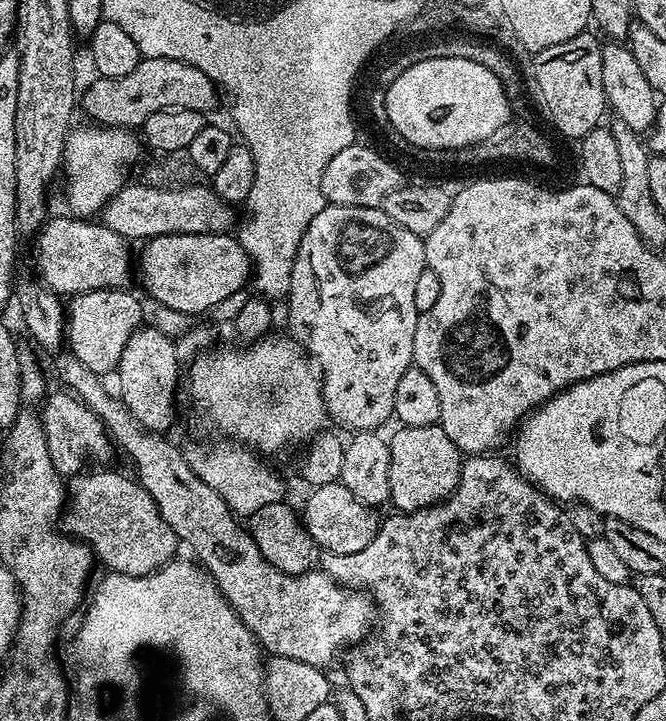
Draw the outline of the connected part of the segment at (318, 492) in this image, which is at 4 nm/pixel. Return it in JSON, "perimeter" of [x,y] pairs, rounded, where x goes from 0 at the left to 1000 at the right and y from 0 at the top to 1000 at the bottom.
{"perimeter":[[[517,671],[477,673],[464,682],[456,710],[453,705],[453,720],[476,761],[502,768],[538,768],[538,763],[562,752],[574,725],[572,717],[565,717],[566,712],[553,699],[538,696]]]}

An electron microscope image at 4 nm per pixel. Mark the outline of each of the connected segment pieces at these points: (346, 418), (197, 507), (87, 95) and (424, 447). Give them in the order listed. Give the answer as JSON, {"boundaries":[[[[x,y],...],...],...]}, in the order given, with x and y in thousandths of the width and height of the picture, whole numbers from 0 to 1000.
{"boundaries":[[[[488,282],[486,290],[471,297],[471,308],[459,313],[459,325],[453,325],[453,336],[447,341],[447,352],[441,358],[441,374],[435,380],[435,402],[429,412],[432,422],[432,455],[440,472],[456,484],[458,490],[477,506],[483,517],[483,548],[486,552],[486,570],[492,573],[497,587],[512,588],[524,594],[524,601],[556,599],[575,595],[575,588],[590,581],[592,545],[598,541],[598,528],[604,519],[620,509],[622,501],[622,458],[628,434],[622,424],[622,401],[628,393],[628,380],[640,376],[637,363],[637,334],[632,329],[616,325],[592,302],[578,297],[575,287],[551,288],[550,286],[514,286],[512,283]]],[[[107,491],[86,492],[84,521],[95,537],[125,555],[126,562],[138,569],[156,588],[170,617],[186,626],[189,637],[198,642],[203,664],[224,682],[236,699],[239,713],[249,721],[255,734],[261,735],[269,753],[290,766],[287,770],[318,798],[327,818],[342,832],[342,838],[354,847],[362,863],[372,870],[375,879],[389,890],[392,900],[408,910],[441,913],[447,918],[459,918],[465,924],[486,929],[505,908],[515,906],[532,893],[539,893],[548,882],[560,875],[568,860],[568,845],[559,829],[548,821],[515,816],[502,802],[495,802],[485,791],[470,791],[453,796],[423,796],[417,785],[405,785],[399,774],[393,774],[393,763],[381,752],[377,736],[371,731],[360,732],[362,723],[342,705],[339,696],[297,663],[291,652],[281,644],[275,626],[263,621],[249,605],[227,599],[207,587],[191,562],[182,558],[168,560],[168,549],[162,545],[158,528],[144,517],[129,513],[123,502]]],[[[215,79],[195,103],[183,103],[177,108],[153,105],[140,110],[140,117],[123,128],[123,150],[134,161],[137,171],[159,178],[189,178],[204,180],[215,173],[225,158],[237,158],[237,153],[291,153],[317,157],[324,144],[327,123],[318,110],[297,92],[285,92],[279,86],[267,86],[261,80]]],[[[659,588],[616,591],[614,594],[601,591],[596,595],[596,599],[583,610],[583,623],[586,624],[586,685],[583,692],[587,703],[595,703],[590,706],[596,712],[626,710],[649,699],[659,699],[662,693],[670,693],[691,667],[691,645],[694,642],[691,623],[682,619],[682,613],[676,613],[670,596]]]]}

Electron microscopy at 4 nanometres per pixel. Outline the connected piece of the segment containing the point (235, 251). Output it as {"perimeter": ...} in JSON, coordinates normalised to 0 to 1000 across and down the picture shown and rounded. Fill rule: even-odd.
{"perimeter":[[[317,322],[315,325],[249,325],[248,327],[234,327],[230,333],[221,334],[215,340],[216,351],[209,351],[207,355],[207,388],[216,393],[216,399],[230,411],[230,417],[234,422],[249,424],[255,430],[267,430],[276,433],[284,441],[294,441],[299,433],[312,433],[317,427],[330,427],[339,413],[345,413],[353,405],[366,405],[369,397],[366,393],[374,393],[375,384],[380,381],[381,373],[378,362],[372,359],[369,347],[362,341],[359,331],[353,326],[338,325],[335,322]]]}

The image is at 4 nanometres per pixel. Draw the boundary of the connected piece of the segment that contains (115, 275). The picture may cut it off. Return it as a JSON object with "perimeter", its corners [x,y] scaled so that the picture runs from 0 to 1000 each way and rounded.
{"perimeter":[[[95,298],[72,302],[51,327],[54,372],[65,393],[102,413],[149,399],[191,401],[201,388],[201,350],[198,355],[194,334],[143,304]]]}

